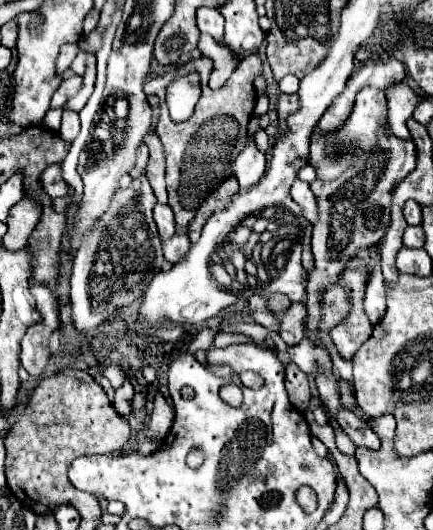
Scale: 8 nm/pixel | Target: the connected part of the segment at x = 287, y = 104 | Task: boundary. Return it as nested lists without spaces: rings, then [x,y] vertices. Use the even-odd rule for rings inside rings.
[[[281,94],[279,96],[279,106],[277,106],[277,112],[279,112],[279,132],[285,134],[289,128],[287,128],[287,116],[297,112],[299,110],[299,96],[297,94]]]

